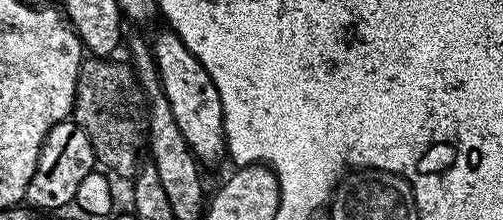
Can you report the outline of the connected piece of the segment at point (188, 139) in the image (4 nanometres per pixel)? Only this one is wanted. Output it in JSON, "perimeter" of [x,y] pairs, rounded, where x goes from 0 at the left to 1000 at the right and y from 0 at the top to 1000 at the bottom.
{"perimeter":[[[326,127],[304,173],[304,223],[316,300],[318,382],[324,386],[336,486],[344,500],[344,532],[352,545],[352,577],[374,673],[406,759],[439,732],[451,700],[451,623],[443,595],[443,477],[431,418],[431,382],[423,382],[416,327],[408,327],[392,255],[384,255],[384,236],[368,218],[346,136]]]}

